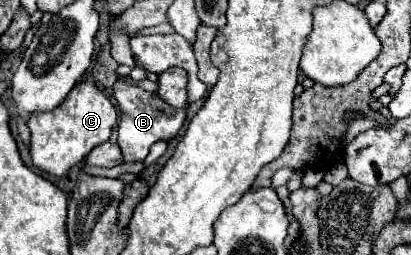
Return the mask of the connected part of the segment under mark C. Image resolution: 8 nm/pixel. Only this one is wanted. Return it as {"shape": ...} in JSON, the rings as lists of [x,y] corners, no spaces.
{"shape":[[[88,81],[76,83],[76,87],[68,93],[64,103],[54,111],[36,111],[28,119],[28,127],[32,133],[30,139],[30,155],[36,167],[50,175],[66,175],[70,167],[84,161],[84,157],[100,143],[108,141],[112,135],[112,127],[118,121],[118,113],[110,99]]]}

